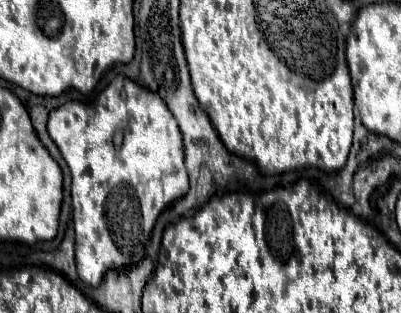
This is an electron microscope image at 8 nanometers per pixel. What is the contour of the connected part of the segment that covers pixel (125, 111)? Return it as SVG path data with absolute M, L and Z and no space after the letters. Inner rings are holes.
M120 74L93 102L84 104L72 100L52 110L48 136L62 152L72 174L72 220L76 230L78 274L90 286L98 286L106 270L136 266L144 258L144 246L150 240L156 218L166 206L188 192L182 134L158 94ZM116 134L122 136L118 142Z

